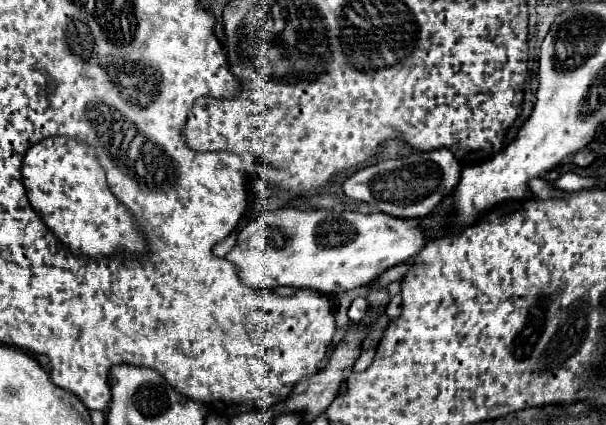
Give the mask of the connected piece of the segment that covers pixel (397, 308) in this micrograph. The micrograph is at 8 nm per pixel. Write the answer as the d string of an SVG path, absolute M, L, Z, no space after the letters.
M398 294L390 300L386 308L386 314L388 316L389 321L391 321L399 317L401 315L401 312L402 312L402 298Z

